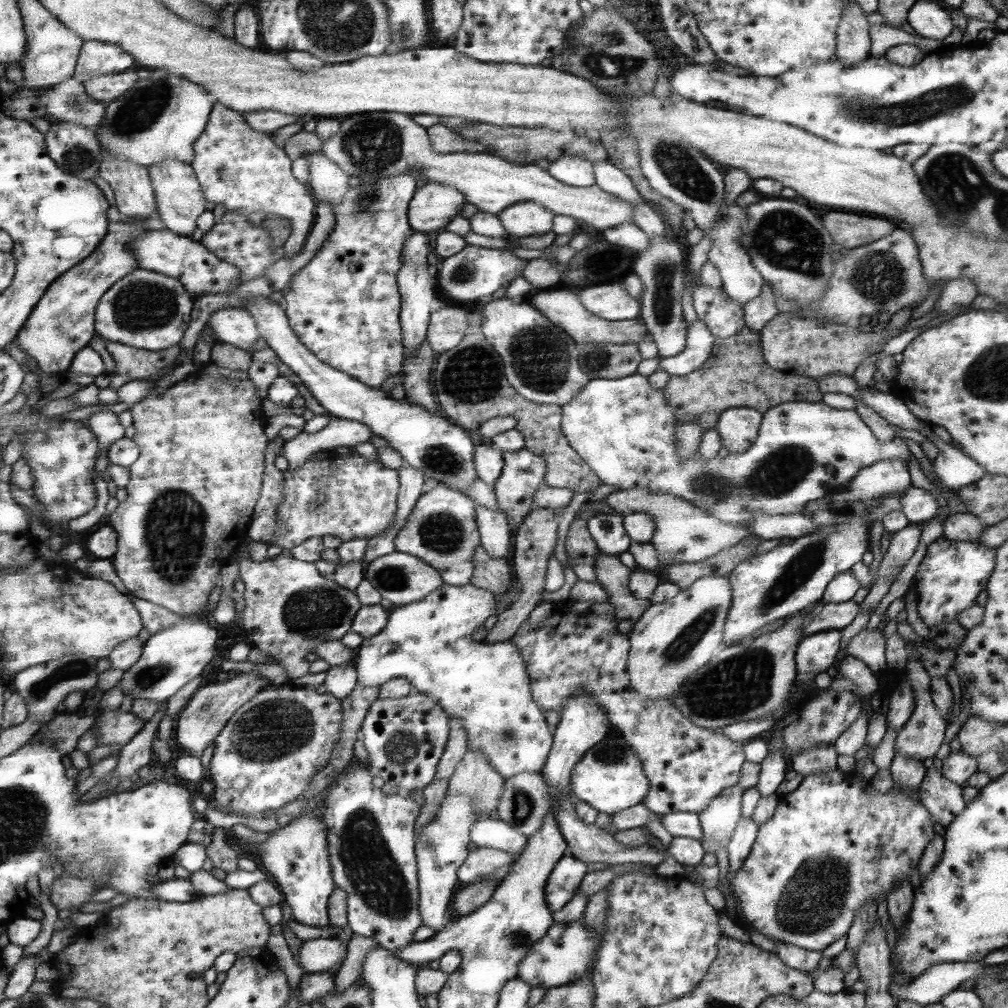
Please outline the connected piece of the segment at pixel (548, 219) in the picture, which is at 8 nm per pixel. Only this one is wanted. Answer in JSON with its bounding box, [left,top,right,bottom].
[498,201,554,238]

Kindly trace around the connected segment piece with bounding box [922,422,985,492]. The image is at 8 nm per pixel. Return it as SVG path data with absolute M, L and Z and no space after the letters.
M922 422L922 425L930 432L927 440L938 448L938 453L932 460L932 467L941 484L956 492L962 486L971 484L983 476L984 468L965 456L958 447L951 447L950 444L941 441L933 434L927 422Z

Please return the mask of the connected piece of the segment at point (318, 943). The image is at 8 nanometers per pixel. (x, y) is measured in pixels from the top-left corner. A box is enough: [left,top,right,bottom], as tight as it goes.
[297,938,344,974]

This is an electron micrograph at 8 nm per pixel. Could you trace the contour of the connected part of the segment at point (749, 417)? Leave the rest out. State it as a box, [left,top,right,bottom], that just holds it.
[715,407,763,454]

